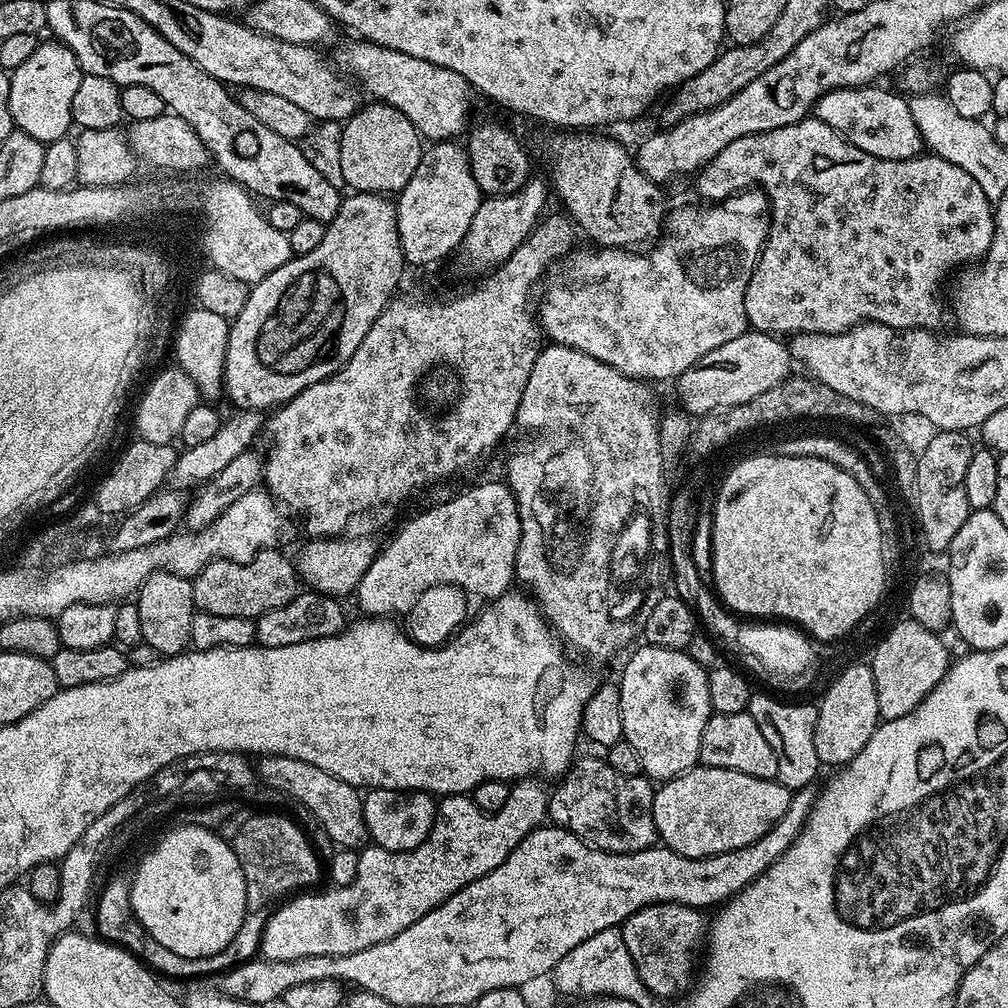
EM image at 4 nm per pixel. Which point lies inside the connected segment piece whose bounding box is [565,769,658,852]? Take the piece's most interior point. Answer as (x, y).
(626, 824)

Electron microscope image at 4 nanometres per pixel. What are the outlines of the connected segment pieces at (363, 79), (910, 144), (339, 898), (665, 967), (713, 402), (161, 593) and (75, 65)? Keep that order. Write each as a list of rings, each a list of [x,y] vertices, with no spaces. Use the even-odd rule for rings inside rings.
[[[356,38],[353,41],[340,52],[340,60],[345,68],[343,71],[355,78],[359,87],[367,95],[368,92],[372,95],[369,97],[373,101],[402,110],[402,114],[410,118],[425,141],[448,142],[469,127],[468,107],[472,104],[473,93],[468,81],[454,74],[454,70],[422,62],[422,58],[410,58],[410,54],[383,48],[369,40]]]
[[[880,86],[835,88],[822,94],[814,109],[815,119],[826,122],[830,130],[846,138],[846,142],[858,146],[858,150],[874,154],[874,158],[909,160],[921,155],[926,147],[918,126],[914,126],[908,100],[903,95],[895,96],[884,88],[876,87]]]
[[[536,778],[515,781],[506,806],[495,813],[478,810],[468,794],[443,797],[436,824],[416,849],[391,852],[377,846],[365,847],[358,858],[358,874],[350,886],[332,886],[329,892],[313,891],[284,902],[289,904],[281,903],[260,936],[263,959],[354,954],[402,934],[406,926],[414,926],[418,918],[430,914],[446,898],[502,866],[518,842],[545,823],[549,793],[540,784],[543,783]]]
[[[649,904],[624,921],[622,933],[626,949],[636,964],[638,978],[654,997],[679,997],[693,987],[692,971],[698,968],[695,948],[705,943],[710,928],[704,916],[701,909],[687,908],[684,904]]]
[[[746,330],[738,338],[730,338],[718,350],[710,350],[700,363],[687,368],[677,376],[674,384],[680,387],[679,407],[684,412],[701,417],[719,407],[738,406],[766,394],[793,375],[794,361],[787,343],[767,332]],[[780,343],[780,344],[779,344]]]
[[[162,571],[150,574],[140,591],[135,593],[134,602],[142,622],[142,641],[155,650],[157,657],[178,656],[191,645],[190,622],[198,609],[189,577]]]
[[[48,38],[45,44],[44,41],[37,43],[34,54],[10,72],[8,105],[13,125],[19,131],[30,134],[30,138],[38,138],[38,142],[45,146],[65,139],[69,135],[68,128],[73,127],[74,94],[78,91],[81,75],[80,64],[66,44],[55,38]]]

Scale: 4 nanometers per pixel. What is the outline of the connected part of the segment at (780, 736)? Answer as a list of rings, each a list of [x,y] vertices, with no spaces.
[[[754,694],[750,698],[747,711],[754,718],[754,722],[758,722],[758,730],[762,730],[766,742],[770,742],[770,750],[774,750],[774,758],[778,758],[776,779],[780,784],[790,790],[809,787],[813,783],[812,779],[822,771],[818,750],[814,750],[817,705],[815,703],[787,704],[784,701],[787,699],[772,696]]]

